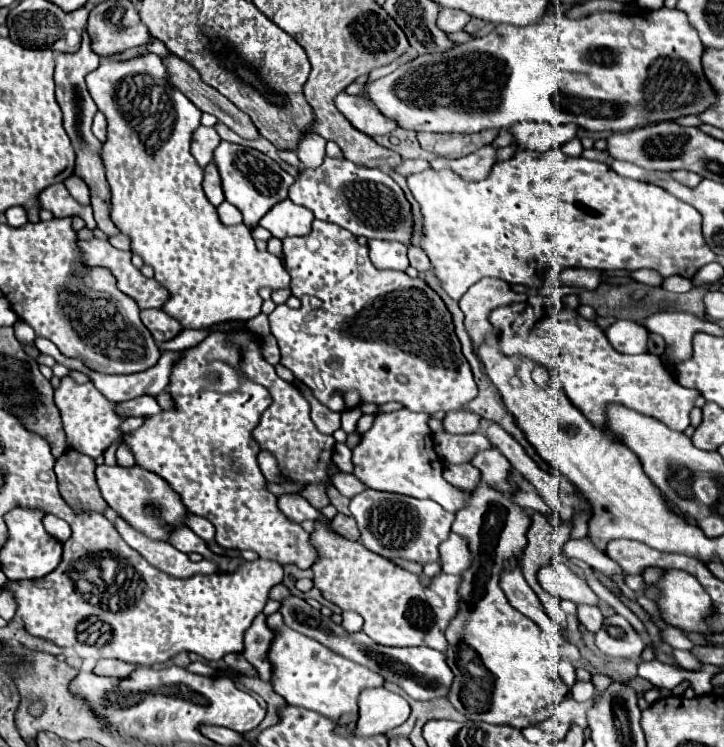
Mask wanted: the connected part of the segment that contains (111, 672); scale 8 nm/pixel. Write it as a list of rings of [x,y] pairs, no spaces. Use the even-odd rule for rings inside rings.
[[[99,660],[95,666],[95,674],[99,676],[111,676],[111,678],[125,678],[129,676],[137,666],[127,664],[127,662],[119,662],[119,660]]]

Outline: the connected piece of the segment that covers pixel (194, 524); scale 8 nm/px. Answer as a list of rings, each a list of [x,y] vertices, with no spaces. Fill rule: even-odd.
[[[189,514],[184,524],[205,541],[215,541],[215,527],[206,518]]]

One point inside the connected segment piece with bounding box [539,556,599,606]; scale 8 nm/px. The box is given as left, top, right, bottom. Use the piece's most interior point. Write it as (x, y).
(556, 578)

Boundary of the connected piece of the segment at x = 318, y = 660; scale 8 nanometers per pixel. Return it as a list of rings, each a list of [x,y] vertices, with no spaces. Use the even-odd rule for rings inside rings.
[[[281,612],[267,616],[267,626],[273,632],[273,642],[267,652],[267,660],[273,668],[273,690],[281,694],[287,704],[315,710],[321,716],[339,722],[343,714],[357,714],[359,692],[365,688],[383,686],[385,680],[377,672],[371,672],[335,652],[285,626]]]

